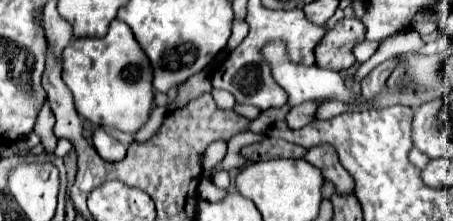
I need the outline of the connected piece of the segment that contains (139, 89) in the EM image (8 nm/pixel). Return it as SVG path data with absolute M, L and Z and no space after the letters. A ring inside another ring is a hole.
M118 18L112 20L104 38L80 38L64 48L62 78L74 94L78 114L92 124L136 134L150 116L154 102L152 66L128 24Z

